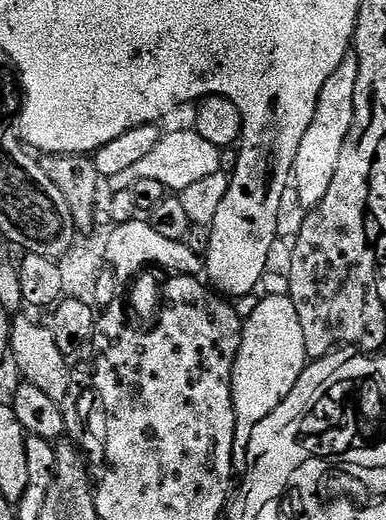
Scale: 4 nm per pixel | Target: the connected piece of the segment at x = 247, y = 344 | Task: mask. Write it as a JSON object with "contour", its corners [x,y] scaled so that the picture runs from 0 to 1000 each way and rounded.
{"contour":[[[684,569],[679,577],[642,610],[637,604],[614,690],[598,715],[598,758],[609,792],[598,900],[609,906],[635,898],[645,844],[655,844],[655,821],[666,821],[676,806],[710,796],[723,777],[749,760],[749,752],[759,752],[769,729],[801,700],[780,613],[769,613],[769,590],[759,590],[751,569]]]}

